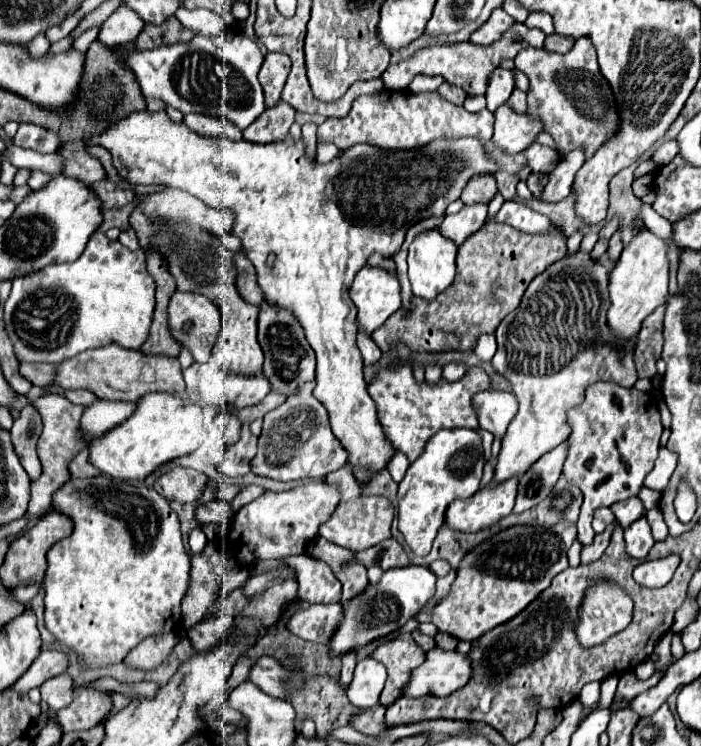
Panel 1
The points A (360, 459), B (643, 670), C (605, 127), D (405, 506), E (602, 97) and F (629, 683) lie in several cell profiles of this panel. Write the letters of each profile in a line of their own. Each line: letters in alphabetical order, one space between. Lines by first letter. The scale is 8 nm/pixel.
A
B
C E
D
F

